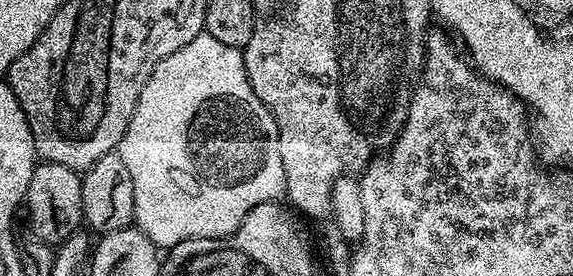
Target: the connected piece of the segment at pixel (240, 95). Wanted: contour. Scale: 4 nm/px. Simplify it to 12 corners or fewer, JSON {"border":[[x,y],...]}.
{"border":[[242,50],[164,56],[118,145],[159,248],[286,192]]}

